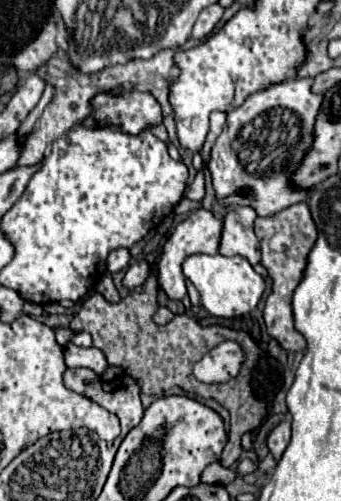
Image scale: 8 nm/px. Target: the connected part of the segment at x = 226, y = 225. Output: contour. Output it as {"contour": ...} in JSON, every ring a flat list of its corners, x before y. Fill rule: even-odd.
{"contour":[[227,212,223,218,223,232,221,232,221,244,219,254,223,256,243,256,251,264,257,264,261,260,259,252,259,240,251,228,243,228,237,212]]}

